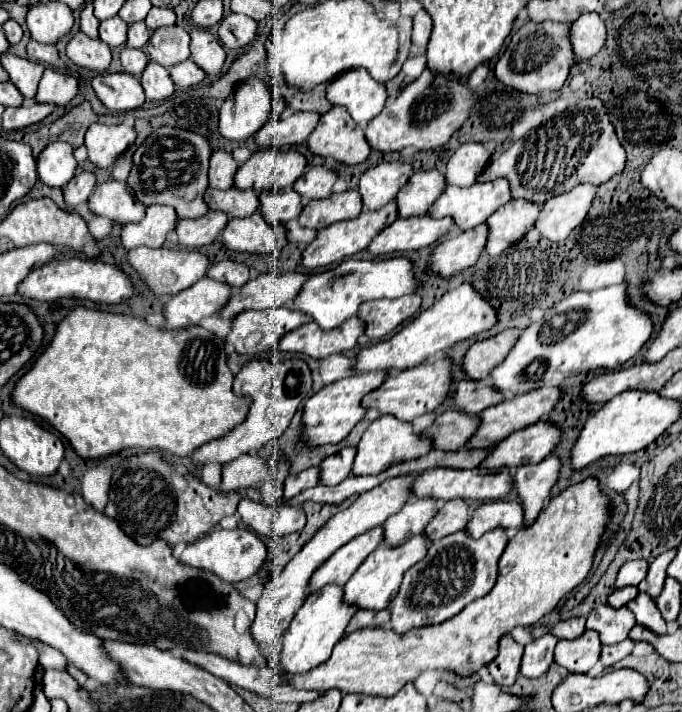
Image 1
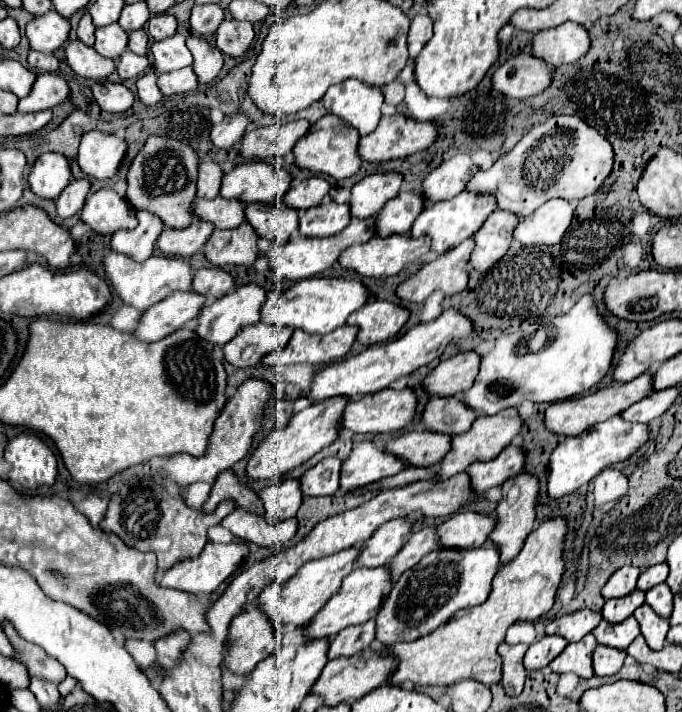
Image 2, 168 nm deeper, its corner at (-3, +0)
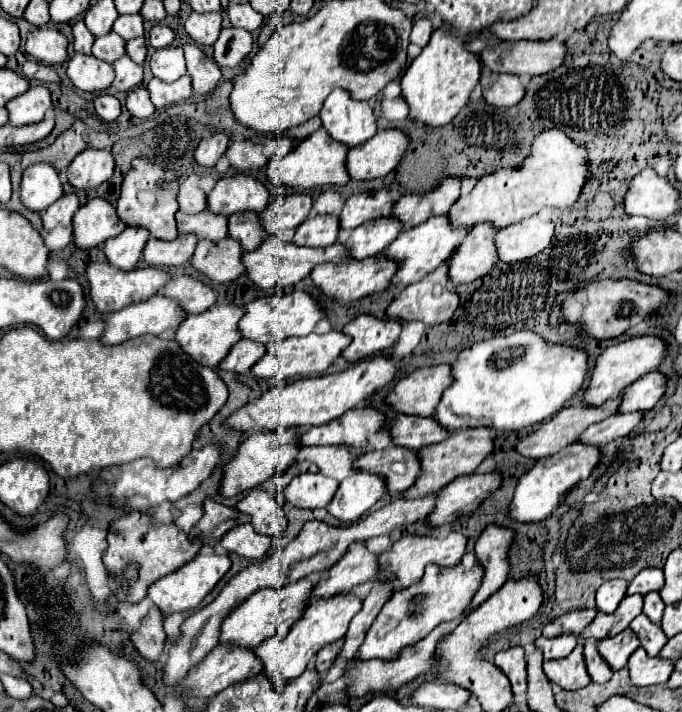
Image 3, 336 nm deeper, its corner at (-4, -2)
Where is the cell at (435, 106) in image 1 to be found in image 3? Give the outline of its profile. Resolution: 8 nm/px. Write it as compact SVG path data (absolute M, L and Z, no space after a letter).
M382 130L378 132L374 138L370 138L368 142L354 146L352 150L348 150L346 156L346 172L352 180L374 180L374 178L382 178L388 172L392 172L402 154L404 154L404 146L408 146L408 136L402 134L400 130Z

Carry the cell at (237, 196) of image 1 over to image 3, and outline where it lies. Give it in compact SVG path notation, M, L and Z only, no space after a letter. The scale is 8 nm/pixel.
M204 210L200 214L176 212L176 228L180 234L194 234L196 238L220 242L228 236L228 230L224 230L224 226L228 226L228 218L220 218L210 210Z

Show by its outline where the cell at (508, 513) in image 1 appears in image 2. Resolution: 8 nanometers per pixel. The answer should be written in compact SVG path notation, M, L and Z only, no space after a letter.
M459 512L439 524L439 546L443 548L473 548L485 544L491 530L495 528L495 514Z

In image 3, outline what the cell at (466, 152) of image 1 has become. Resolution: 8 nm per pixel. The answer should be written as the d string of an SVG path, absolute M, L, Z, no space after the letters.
M444 178L432 194L404 194L392 208L392 218L402 222L402 230L426 222L430 216L448 214L460 196L460 178Z

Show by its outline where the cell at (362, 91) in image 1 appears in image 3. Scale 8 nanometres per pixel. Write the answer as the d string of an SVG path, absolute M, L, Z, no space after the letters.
M332 90L320 110L320 120L328 136L348 148L364 144L376 134L376 118L368 102L352 102L344 90Z

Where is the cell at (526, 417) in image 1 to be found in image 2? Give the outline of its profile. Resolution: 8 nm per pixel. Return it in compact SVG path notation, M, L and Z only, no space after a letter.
M505 408L505 410L501 410L501 412L493 414L493 416L481 414L479 418L475 418L473 426L471 426L467 432L463 432L463 434L459 434L459 436L453 438L453 446L451 446L451 450L447 452L447 456L445 456L443 462L441 462L439 478L449 478L449 476L455 476L455 474L459 474L459 472L465 472L473 462L495 458L505 446L511 444L513 438L519 436L523 424L525 424L525 422L523 422L523 418L519 416L517 408Z

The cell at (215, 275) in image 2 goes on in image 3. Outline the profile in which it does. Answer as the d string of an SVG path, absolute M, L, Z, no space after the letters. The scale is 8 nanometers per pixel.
M190 276L170 278L156 294L178 300L180 308L188 316L190 314L200 314L200 312L208 310L210 306L214 306L214 302L216 302L214 290L210 286L206 286L206 284L190 278Z

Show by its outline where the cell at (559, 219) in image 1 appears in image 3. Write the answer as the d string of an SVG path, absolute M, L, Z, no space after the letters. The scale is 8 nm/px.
M530 216L508 228L496 232L496 252L498 260L504 264L524 262L538 252L542 252L554 234L554 224L544 220L544 216Z

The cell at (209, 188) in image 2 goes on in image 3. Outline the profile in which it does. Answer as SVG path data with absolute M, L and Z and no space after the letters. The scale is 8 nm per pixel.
M190 174L186 180L180 182L178 206L186 214L198 214L206 210L206 194L198 188L198 174Z

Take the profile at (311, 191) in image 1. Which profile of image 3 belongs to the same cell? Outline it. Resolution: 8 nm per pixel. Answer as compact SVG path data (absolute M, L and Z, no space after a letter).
M290 194L270 198L267 208L260 214L264 232L276 236L282 230L298 228L312 212L312 198L308 194Z

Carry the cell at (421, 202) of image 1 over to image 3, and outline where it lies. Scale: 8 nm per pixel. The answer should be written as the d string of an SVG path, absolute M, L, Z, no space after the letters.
M378 218L376 222L366 222L352 230L352 236L344 242L348 248L348 258L364 260L380 254L398 234L402 226L394 218Z

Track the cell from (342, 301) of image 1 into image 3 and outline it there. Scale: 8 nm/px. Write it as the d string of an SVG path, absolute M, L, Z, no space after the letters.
M294 290L284 296L264 296L248 302L244 306L244 316L238 322L238 330L246 340L268 344L292 336L308 336L320 318L324 318L324 312L318 306L318 302L302 290Z

